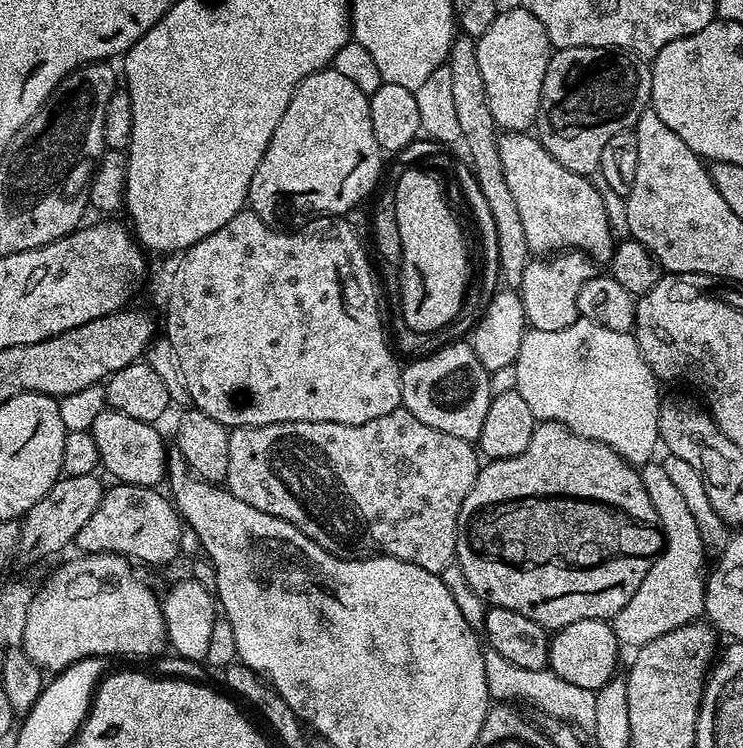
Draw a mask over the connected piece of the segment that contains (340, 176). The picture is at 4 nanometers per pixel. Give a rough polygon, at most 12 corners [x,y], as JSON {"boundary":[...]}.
{"boundary":[[296,87],[247,207],[339,217],[380,180],[368,95]]}

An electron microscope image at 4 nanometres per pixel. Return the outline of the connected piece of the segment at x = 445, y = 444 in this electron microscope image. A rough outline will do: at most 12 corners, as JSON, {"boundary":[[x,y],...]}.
{"boundary":[[403,406],[233,428],[226,487],[437,574],[481,457]]}

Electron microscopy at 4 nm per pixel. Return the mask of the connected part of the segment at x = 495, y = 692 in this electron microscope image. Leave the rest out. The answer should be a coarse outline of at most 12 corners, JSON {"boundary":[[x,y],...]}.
{"boundary":[[484,648],[496,702],[533,704],[580,730],[594,726],[595,692],[551,670],[522,670]]}

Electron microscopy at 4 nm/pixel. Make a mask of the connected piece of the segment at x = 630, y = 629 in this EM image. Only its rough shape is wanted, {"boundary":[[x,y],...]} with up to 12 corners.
{"boundary":[[663,463],[639,469],[664,551],[610,621],[646,646],[704,616],[704,542]]}

